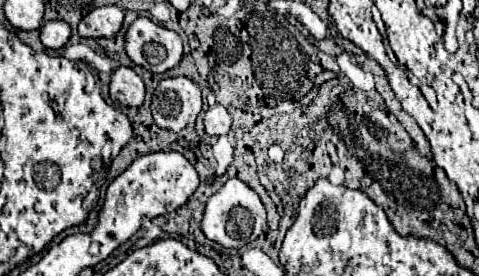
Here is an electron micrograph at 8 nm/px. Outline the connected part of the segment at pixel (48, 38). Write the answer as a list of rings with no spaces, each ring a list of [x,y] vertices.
[[[47,21],[41,27],[41,41],[47,49],[61,49],[71,37],[71,27],[65,21]]]

